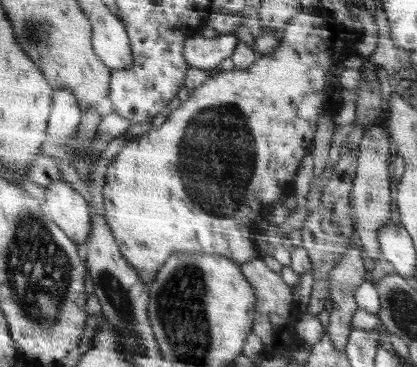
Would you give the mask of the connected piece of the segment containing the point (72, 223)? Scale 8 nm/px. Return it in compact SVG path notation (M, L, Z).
M67 181L54 182L46 190L46 208L77 244L87 244L93 230L93 210L83 194Z

